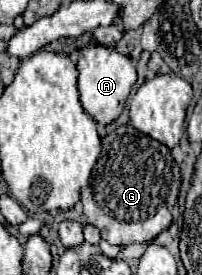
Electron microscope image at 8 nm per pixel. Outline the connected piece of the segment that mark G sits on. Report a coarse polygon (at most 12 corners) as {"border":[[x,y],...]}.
{"border":[[124,124],[102,138],[82,214],[114,246],[172,222],[170,150]]}

